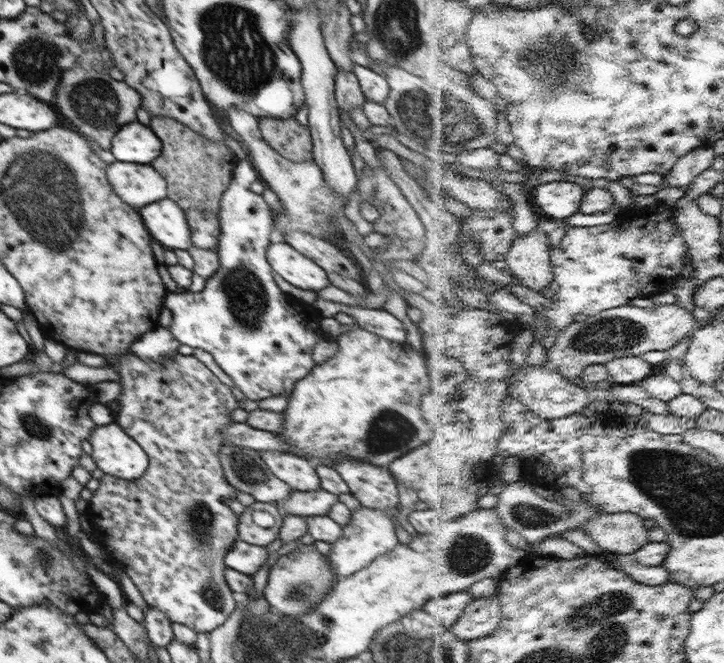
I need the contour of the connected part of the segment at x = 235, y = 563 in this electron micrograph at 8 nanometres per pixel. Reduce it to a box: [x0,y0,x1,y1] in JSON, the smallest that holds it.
[224,538,268,576]

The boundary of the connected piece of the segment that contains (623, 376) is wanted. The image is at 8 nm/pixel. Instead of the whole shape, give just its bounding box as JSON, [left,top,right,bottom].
[607,356,654,385]

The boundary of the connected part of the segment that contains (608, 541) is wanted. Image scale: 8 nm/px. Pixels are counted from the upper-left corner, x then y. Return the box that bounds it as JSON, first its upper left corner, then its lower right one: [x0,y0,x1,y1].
[584,512,652,555]

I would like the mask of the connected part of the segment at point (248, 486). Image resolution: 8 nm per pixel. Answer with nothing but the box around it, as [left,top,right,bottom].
[219,442,293,503]

